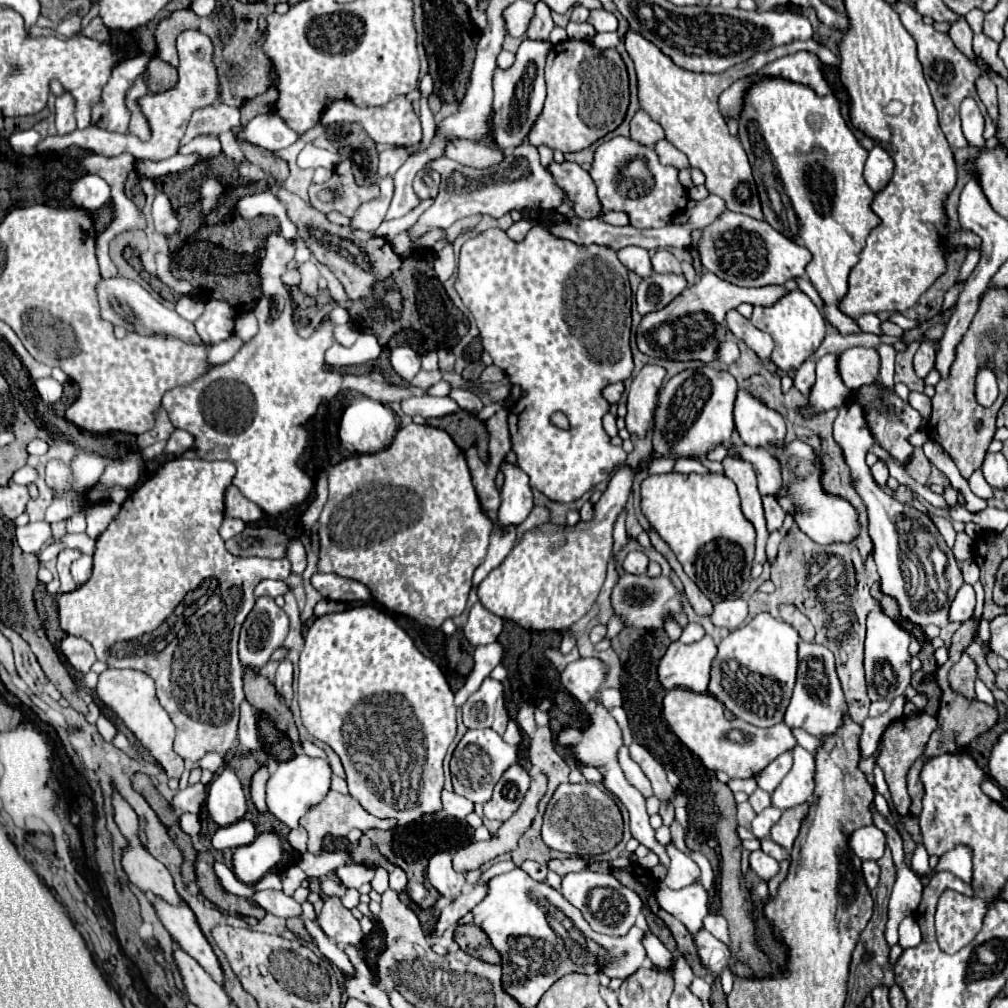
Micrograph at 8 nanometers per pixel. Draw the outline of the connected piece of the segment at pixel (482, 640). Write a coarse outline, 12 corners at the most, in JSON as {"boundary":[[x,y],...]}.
{"boundary":[[479,601],[463,627],[471,645],[493,643],[503,619]]}

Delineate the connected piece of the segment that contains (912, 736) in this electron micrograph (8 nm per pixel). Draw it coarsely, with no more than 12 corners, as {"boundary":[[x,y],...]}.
{"boundary":[[899,717],[883,731],[877,761],[897,813],[909,815],[907,771],[937,719]]}

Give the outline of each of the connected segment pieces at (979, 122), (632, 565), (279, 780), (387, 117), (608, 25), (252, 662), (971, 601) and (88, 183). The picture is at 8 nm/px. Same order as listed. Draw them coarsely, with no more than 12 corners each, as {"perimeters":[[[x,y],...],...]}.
{"perimeters":[[[973,99],[961,103],[961,125],[971,147],[985,147],[983,117]],[[631,551],[623,561],[627,573],[647,571],[645,551]],[[295,755],[267,781],[267,807],[295,829],[329,791],[325,759]],[[403,95],[385,107],[335,101],[325,125],[355,121],[375,143],[411,147],[421,123]],[[595,9],[589,23],[597,33],[615,31],[617,19],[605,9]],[[257,597],[239,637],[243,667],[259,671],[281,647],[289,619]],[[969,583],[957,591],[949,619],[963,623],[975,609]],[[97,175],[71,181],[69,197],[81,209],[109,201],[109,185]]]}

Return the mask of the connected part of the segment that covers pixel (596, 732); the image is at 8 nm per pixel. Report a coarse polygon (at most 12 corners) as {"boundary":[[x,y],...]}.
{"boundary":[[599,695],[581,727],[563,727],[557,745],[603,775],[631,817],[631,835],[670,864],[655,837],[645,797],[619,765],[623,737]]}

